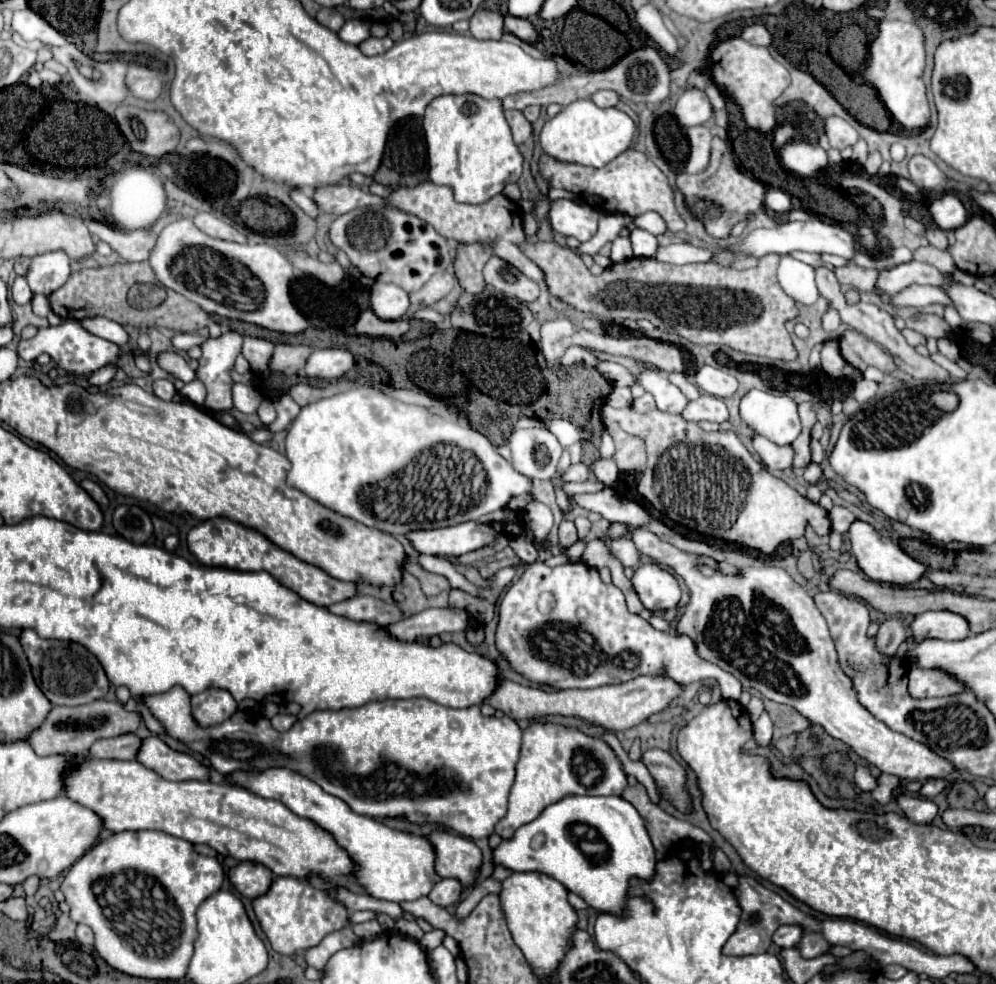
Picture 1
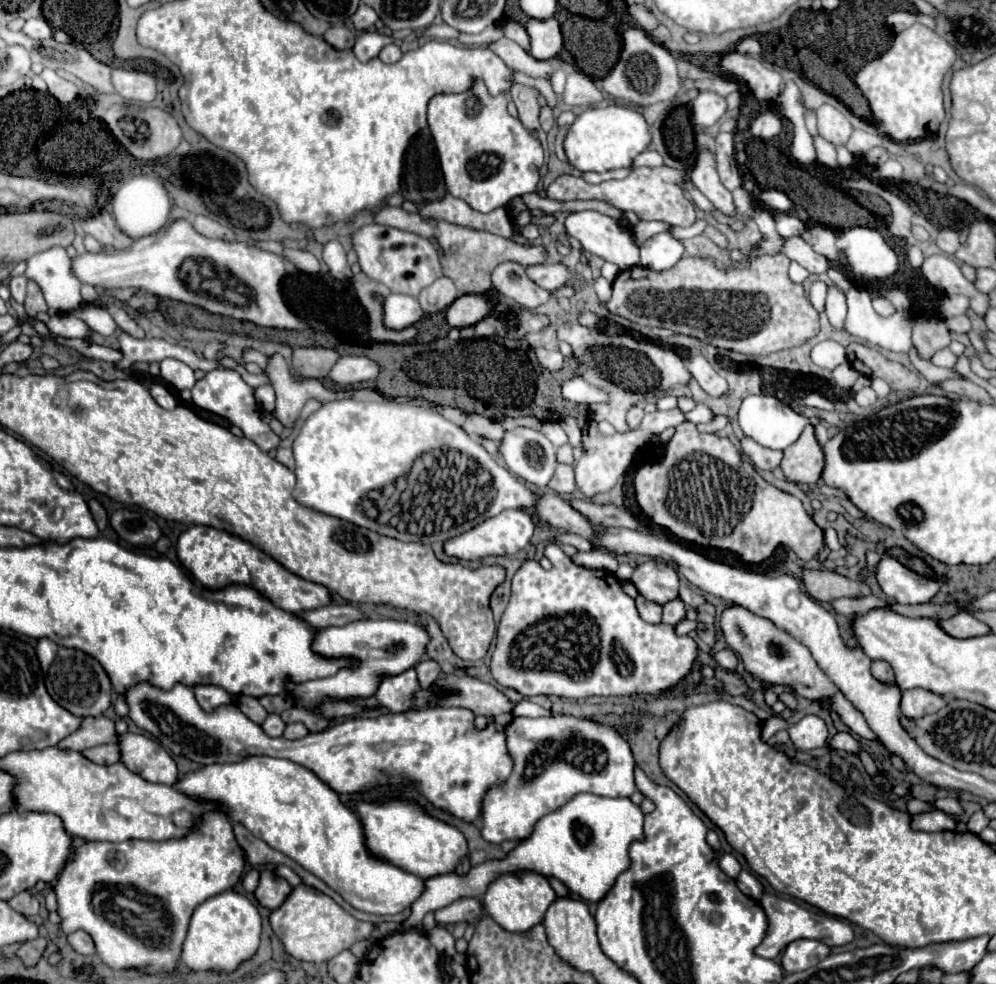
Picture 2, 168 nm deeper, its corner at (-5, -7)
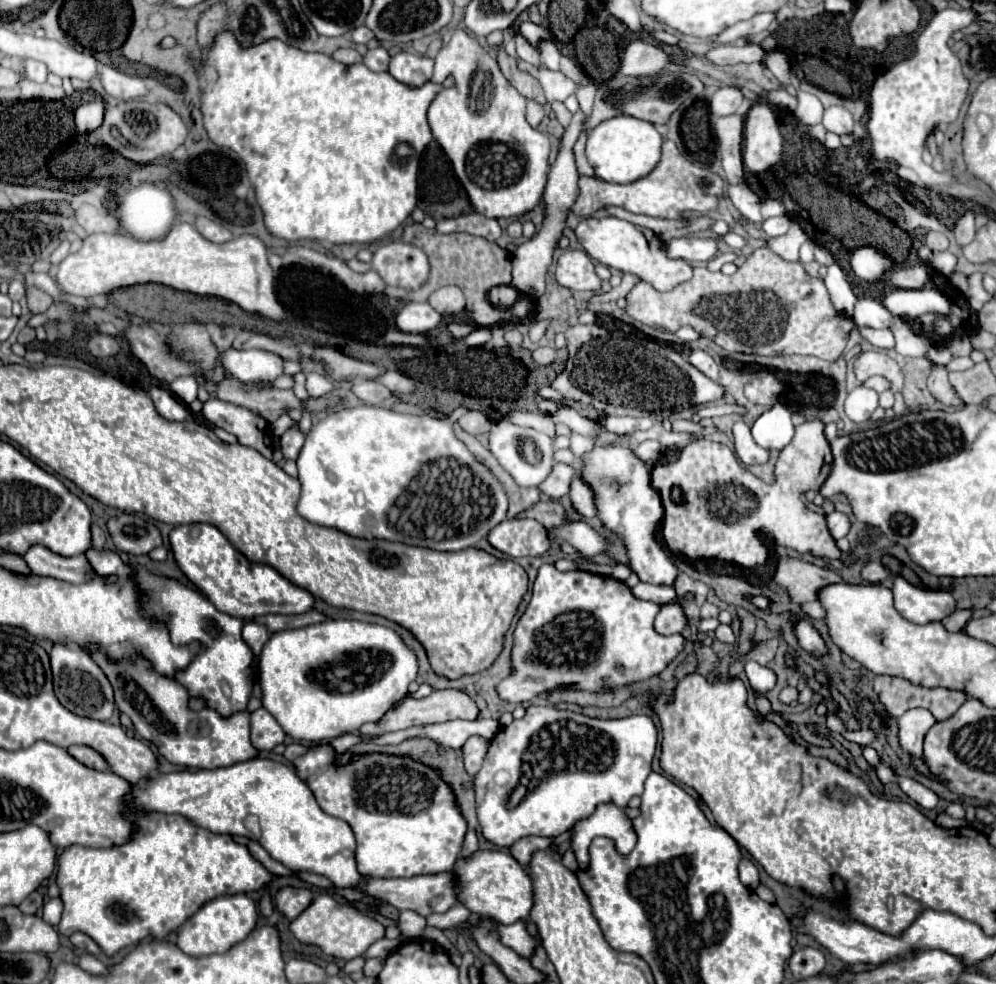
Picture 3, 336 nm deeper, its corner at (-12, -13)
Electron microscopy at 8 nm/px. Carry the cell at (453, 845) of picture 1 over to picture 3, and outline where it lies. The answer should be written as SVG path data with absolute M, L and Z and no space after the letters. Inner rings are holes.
M318 744L296 758L292 766L310 786L318 806L326 814L348 822L354 830L354 856L360 874L410 878L452 870L466 836L466 820L458 808L454 790L440 778L436 768L410 756L382 752L352 754L344 766L336 766L334 758L336 750L330 744Z

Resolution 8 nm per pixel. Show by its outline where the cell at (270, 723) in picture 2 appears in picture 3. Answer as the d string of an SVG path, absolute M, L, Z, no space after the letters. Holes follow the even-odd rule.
M258 708L250 714L250 740L256 750L272 750L276 744L282 744L284 738L282 726L278 726L266 708Z

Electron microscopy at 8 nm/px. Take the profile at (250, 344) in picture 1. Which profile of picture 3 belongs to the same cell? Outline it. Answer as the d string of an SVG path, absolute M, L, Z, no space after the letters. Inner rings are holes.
M290 428L286 434L280 438L280 448L286 460L296 460L304 444L304 434L298 428Z

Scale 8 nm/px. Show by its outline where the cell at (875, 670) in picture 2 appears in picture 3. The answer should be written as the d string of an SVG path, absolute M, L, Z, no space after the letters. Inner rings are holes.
M876 676L874 692L892 718L900 718L912 708L926 708L932 712L936 722L950 718L968 700L962 690L942 686L926 688L898 676Z

